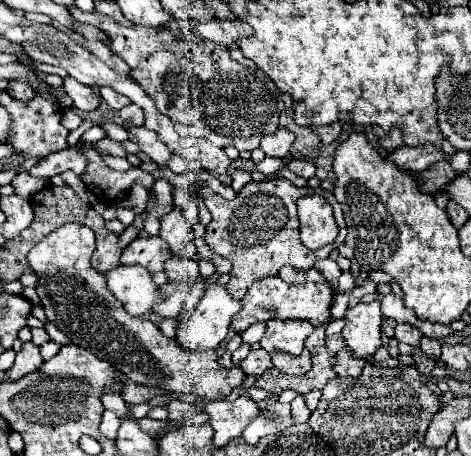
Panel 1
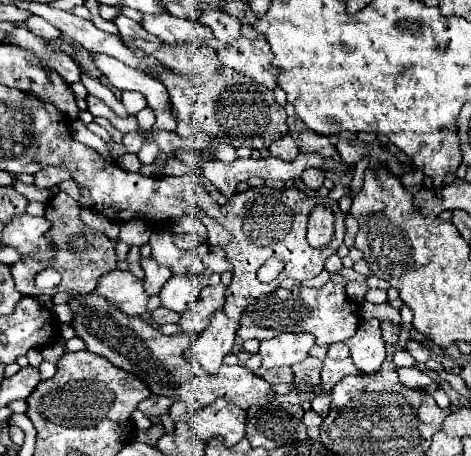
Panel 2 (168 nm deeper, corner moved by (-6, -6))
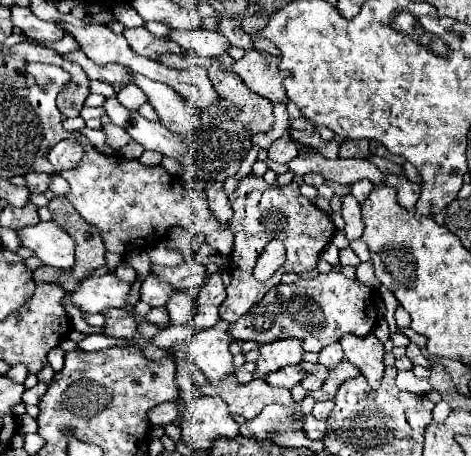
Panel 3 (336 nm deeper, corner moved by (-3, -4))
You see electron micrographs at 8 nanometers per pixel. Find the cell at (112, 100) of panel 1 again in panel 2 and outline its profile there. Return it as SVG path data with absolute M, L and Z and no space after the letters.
M121 92L121 102L127 108L127 112L133 116L147 106L143 94L139 94L139 92Z

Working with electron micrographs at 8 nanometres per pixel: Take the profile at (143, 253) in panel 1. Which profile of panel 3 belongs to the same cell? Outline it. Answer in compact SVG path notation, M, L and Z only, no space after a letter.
M150 274L144 282L142 282L142 290L140 290L140 300L144 300L146 304L154 306L166 306L168 298L172 296L174 288L170 284L162 284L160 278L156 274Z

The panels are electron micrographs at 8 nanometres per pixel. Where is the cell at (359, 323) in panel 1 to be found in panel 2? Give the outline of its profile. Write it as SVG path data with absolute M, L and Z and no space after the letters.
M365 320L359 324L355 336L345 340L351 358L361 372L377 372L385 360L385 342L381 338L381 322Z

